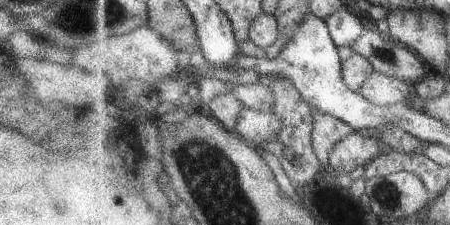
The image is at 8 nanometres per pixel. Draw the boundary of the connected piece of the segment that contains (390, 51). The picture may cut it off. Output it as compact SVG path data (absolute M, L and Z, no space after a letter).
M376 28L365 29L364 35L356 41L356 45L352 45L352 48L354 53L368 57L376 71L398 77L411 84L422 81L433 71L418 52Z

